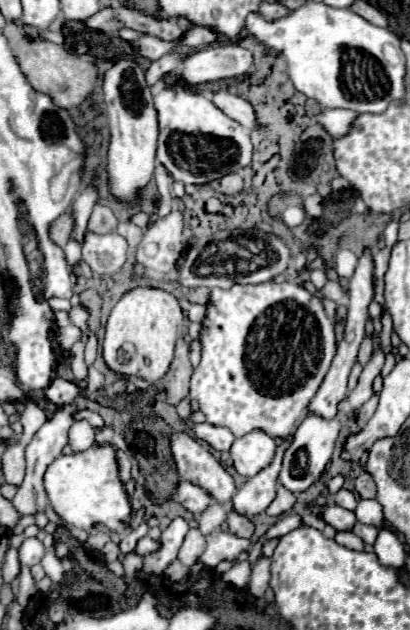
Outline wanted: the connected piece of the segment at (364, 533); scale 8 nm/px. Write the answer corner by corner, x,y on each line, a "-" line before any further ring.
355,523
355,527
353,527
353,533
355,535
359,535
365,543
375,543
375,539
377,539
377,535
379,535
379,529
377,527
371,527
371,525
363,525
363,523

